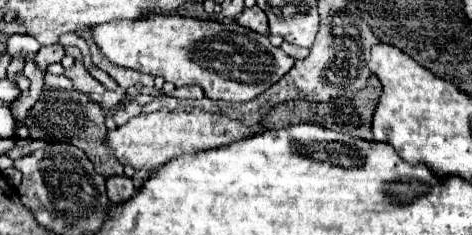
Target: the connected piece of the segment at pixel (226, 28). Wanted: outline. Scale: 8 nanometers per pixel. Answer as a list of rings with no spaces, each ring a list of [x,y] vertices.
[[[154,16],[154,20],[116,20],[92,28],[102,54],[118,66],[162,76],[174,86],[196,84],[210,100],[248,102],[274,86],[292,66],[294,58],[270,44],[268,36],[250,32],[240,24],[184,16]]]

